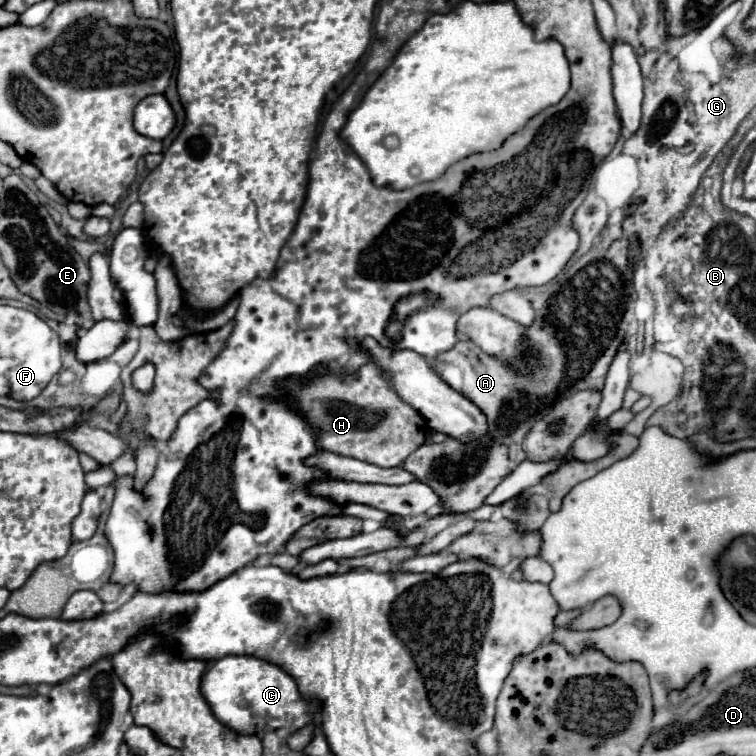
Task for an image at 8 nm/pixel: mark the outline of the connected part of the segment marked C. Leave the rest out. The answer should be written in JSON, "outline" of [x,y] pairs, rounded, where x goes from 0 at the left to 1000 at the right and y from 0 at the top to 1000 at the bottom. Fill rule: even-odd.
{"outline":[[[296,868],[278,876],[267,894],[267,918],[278,929],[283,947],[315,971],[339,971],[349,963],[368,966],[376,960],[392,968],[415,950],[384,892],[336,868]]]}

